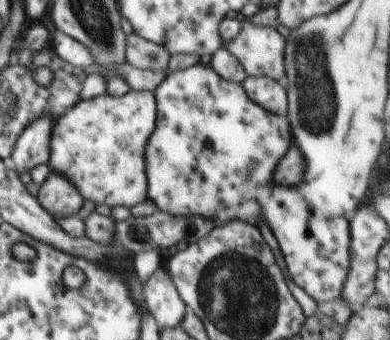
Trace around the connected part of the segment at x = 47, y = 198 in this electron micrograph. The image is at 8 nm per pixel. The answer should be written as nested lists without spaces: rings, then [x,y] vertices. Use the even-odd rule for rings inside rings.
[[[49,169],[45,183],[40,185],[38,202],[54,218],[66,218],[79,213],[83,198],[79,190],[64,175]]]

